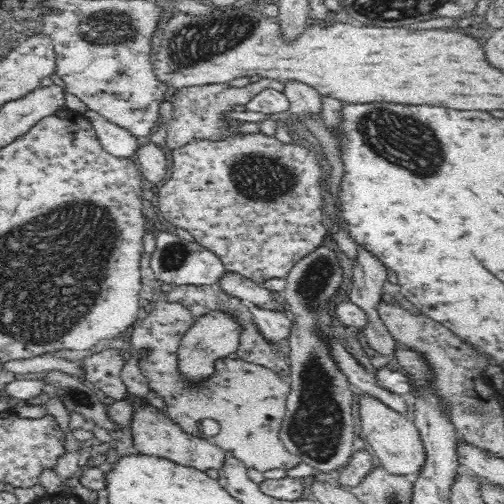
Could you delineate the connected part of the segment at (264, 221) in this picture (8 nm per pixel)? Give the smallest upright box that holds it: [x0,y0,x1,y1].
[154,130,326,284]

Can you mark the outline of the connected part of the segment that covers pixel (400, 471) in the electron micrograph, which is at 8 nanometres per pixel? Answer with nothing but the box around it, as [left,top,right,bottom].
[360,398,428,480]

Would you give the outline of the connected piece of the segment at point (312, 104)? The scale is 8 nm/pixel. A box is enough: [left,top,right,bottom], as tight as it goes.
[284,78,322,116]

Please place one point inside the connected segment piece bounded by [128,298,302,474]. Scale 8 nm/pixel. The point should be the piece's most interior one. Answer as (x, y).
(249, 402)

